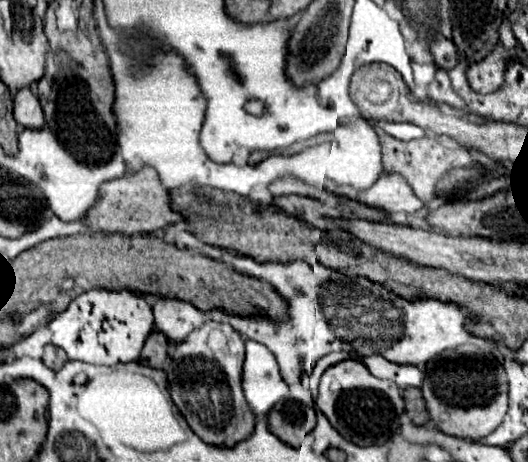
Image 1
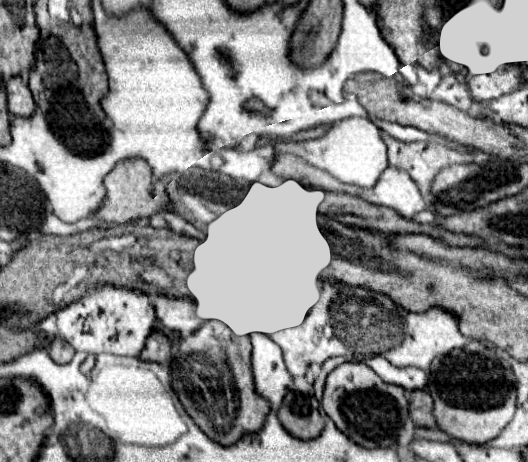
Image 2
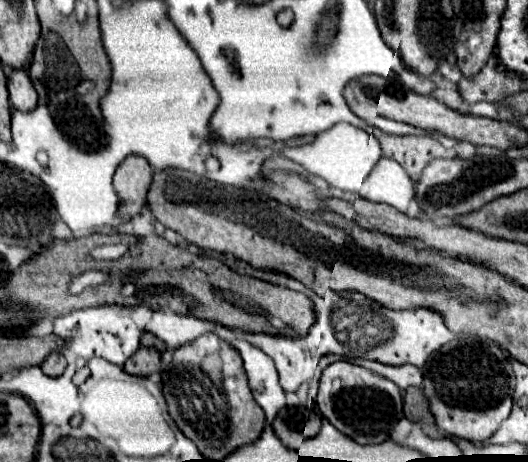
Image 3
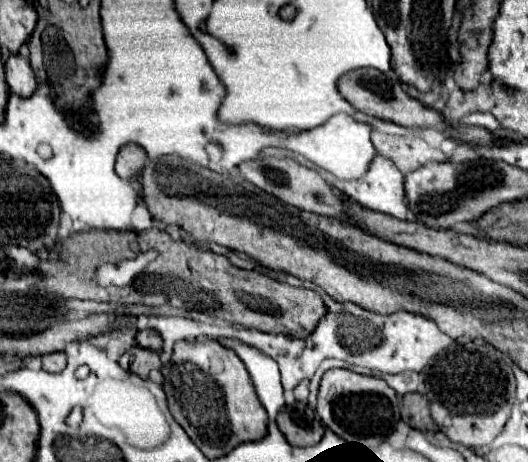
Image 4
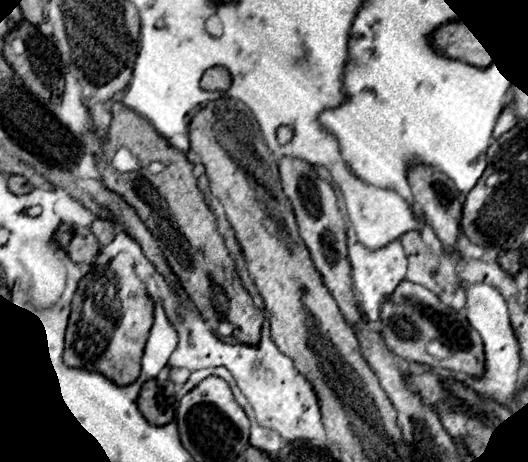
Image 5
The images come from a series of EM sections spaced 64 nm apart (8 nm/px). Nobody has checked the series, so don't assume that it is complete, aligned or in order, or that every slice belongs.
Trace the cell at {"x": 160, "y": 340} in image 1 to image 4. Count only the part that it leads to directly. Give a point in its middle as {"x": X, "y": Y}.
{"x": 137, "y": 361}

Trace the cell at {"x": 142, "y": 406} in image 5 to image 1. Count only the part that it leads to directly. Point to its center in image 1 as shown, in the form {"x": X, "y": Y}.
{"x": 292, "y": 421}

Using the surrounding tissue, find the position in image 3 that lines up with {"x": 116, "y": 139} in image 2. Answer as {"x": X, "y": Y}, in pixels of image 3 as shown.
{"x": 121, "y": 142}

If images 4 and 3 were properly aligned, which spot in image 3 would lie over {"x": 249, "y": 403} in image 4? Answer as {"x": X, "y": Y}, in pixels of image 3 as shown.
{"x": 248, "y": 409}

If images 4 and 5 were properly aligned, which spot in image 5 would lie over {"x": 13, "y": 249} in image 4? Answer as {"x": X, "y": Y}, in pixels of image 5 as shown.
{"x": 68, "y": 73}

